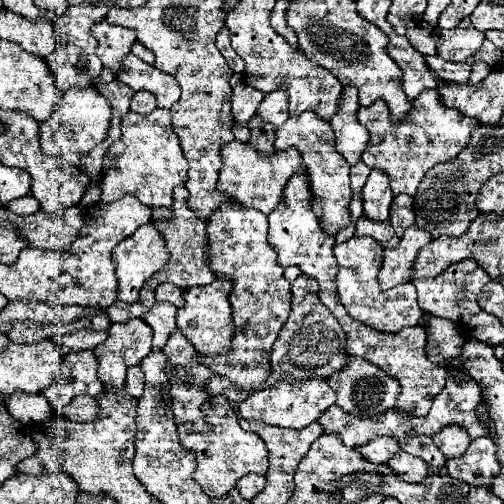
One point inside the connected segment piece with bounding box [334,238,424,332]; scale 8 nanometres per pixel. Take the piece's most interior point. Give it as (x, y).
(359, 260)

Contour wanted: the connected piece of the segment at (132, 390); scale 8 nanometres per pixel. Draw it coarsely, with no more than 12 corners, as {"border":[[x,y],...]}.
{"border":[[130,366],[126,392],[140,398],[144,376],[140,366]]}

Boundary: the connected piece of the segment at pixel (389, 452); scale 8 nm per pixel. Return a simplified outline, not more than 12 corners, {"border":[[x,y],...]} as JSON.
{"border":[[398,438],[372,440],[358,448],[366,460],[388,462],[402,450]]}

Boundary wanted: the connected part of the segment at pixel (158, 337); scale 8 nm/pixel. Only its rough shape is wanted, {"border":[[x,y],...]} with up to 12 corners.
{"border":[[156,302],[142,320],[154,330],[154,348],[164,348],[176,326],[172,304]]}

